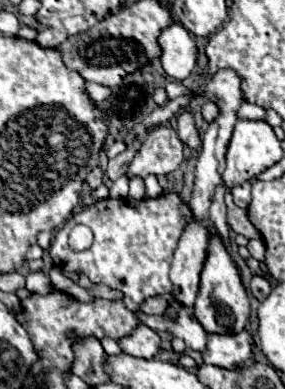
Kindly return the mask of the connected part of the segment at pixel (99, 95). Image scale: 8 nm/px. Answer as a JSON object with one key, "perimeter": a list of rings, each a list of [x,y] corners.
{"perimeter":[[[87,83],[85,87],[87,87],[89,97],[91,97],[95,103],[101,103],[101,101],[105,101],[105,99],[111,95],[111,89],[105,87],[105,85],[99,85],[99,83]]]}

